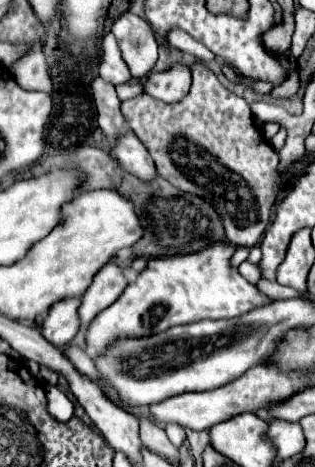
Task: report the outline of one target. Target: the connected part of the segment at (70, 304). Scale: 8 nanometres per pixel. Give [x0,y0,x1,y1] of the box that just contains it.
[41,299,81,349]

